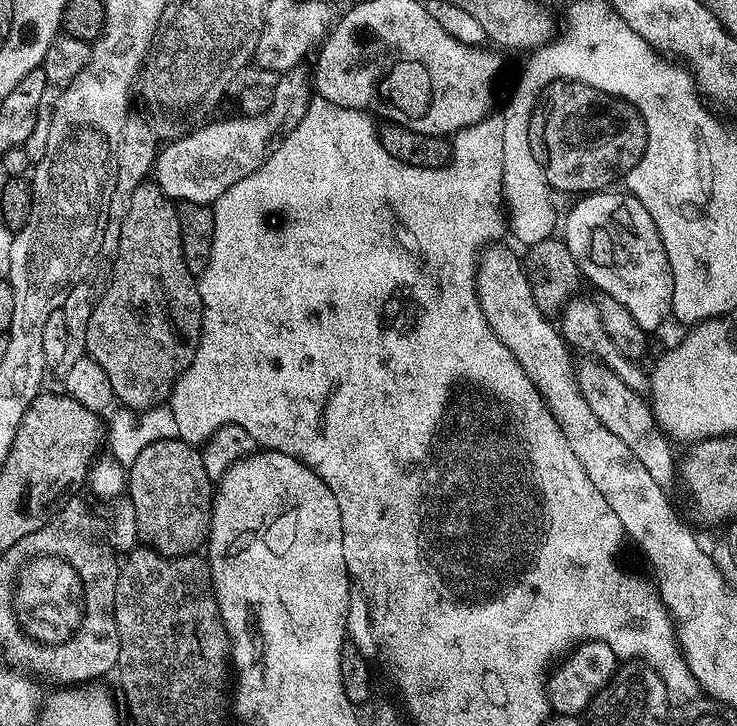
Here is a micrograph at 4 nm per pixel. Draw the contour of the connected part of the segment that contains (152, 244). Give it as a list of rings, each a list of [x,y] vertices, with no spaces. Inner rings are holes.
[[[140,182],[133,188],[126,198],[128,209],[125,210],[124,216],[119,217],[120,221],[120,237],[118,238],[118,250],[116,251],[112,264],[112,281],[108,285],[103,285],[100,301],[92,305],[92,313],[90,314],[90,322],[86,326],[86,342],[84,347],[87,355],[94,358],[102,370],[106,370],[106,378],[110,378],[110,386],[114,390],[117,401],[125,408],[139,410],[142,408],[154,408],[163,405],[165,401],[171,397],[176,379],[180,377],[186,370],[186,366],[190,366],[190,362],[194,362],[194,354],[198,350],[198,342],[200,341],[200,331],[202,330],[202,314],[204,307],[202,306],[202,298],[200,297],[200,285],[197,277],[186,266],[184,255],[182,254],[182,238],[180,237],[180,223],[178,222],[177,205],[162,191],[155,182]]]

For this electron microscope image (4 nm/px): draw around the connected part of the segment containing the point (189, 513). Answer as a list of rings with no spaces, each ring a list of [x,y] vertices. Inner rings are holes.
[[[163,440],[162,442],[150,442],[138,458],[126,469],[126,495],[134,502],[134,514],[138,518],[138,534],[140,535],[139,543],[141,545],[153,548],[158,554],[163,556],[190,556],[199,553],[207,545],[208,535],[212,529],[212,501],[214,499],[214,482],[206,474],[206,466],[200,457],[201,449],[195,444],[187,444],[185,440]]]

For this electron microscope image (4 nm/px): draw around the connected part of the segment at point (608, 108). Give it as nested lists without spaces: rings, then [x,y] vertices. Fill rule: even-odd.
[[[554,80],[539,96],[536,97],[536,105],[532,111],[532,117],[528,123],[526,133],[527,147],[532,149],[532,159],[536,160],[542,166],[542,170],[546,174],[549,186],[557,193],[560,192],[576,192],[575,194],[591,194],[594,192],[602,192],[613,187],[612,184],[616,179],[627,177],[628,171],[639,162],[642,154],[646,150],[646,142],[648,141],[648,131],[646,130],[646,122],[642,118],[640,111],[630,102],[620,99],[619,96],[611,96],[602,90],[598,90],[594,86],[586,86],[581,80]]]

